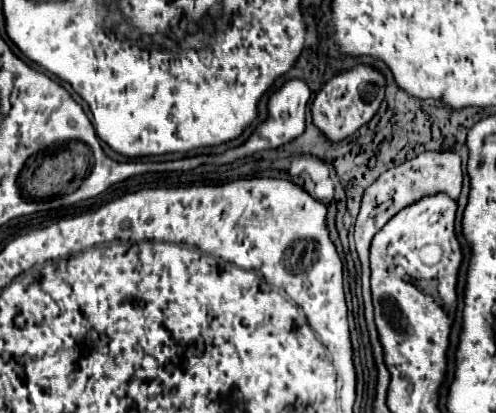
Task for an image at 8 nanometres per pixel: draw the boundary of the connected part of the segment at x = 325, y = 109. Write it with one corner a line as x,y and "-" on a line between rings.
355,65
353,69
335,75
331,81
327,81
323,85
323,89
317,93
317,97
311,105
313,125
331,143
347,139
359,127
369,123
371,117
377,113
377,109
383,101
383,95
379,95
379,91
383,91
383,89
385,89
385,77
369,65

